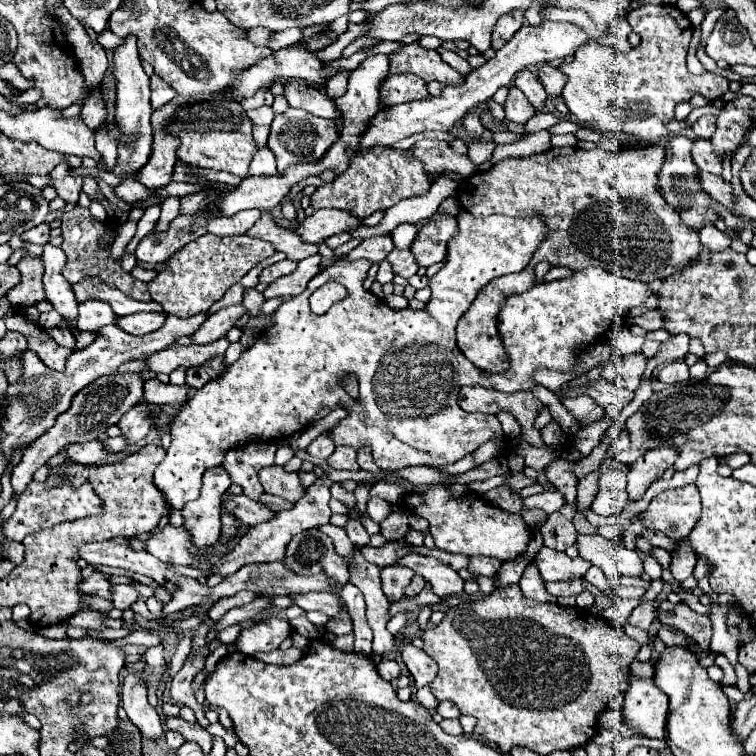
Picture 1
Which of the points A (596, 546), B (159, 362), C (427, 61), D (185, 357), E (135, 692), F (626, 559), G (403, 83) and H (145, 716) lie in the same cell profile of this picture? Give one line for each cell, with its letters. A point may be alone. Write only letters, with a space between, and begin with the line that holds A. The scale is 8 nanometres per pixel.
A F
B D
C
E H
G

